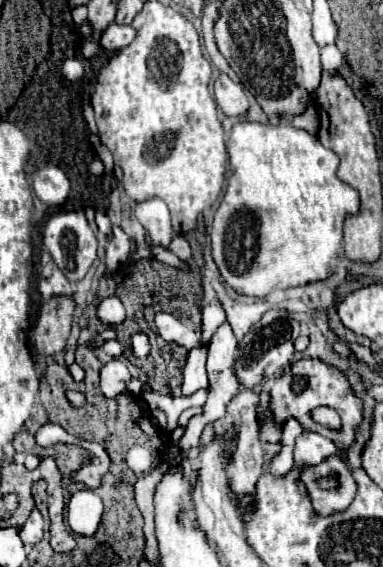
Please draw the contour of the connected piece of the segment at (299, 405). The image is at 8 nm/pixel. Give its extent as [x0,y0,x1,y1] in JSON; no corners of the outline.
[271,360,361,446]

